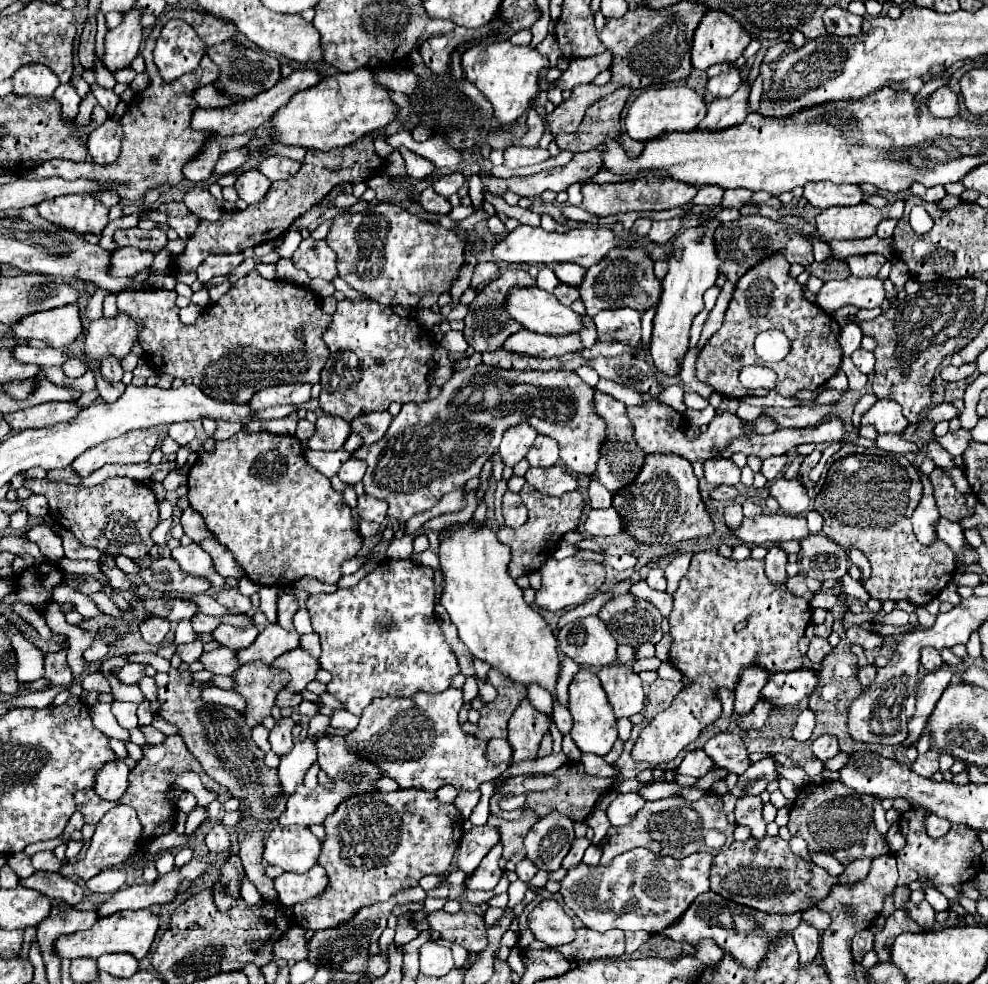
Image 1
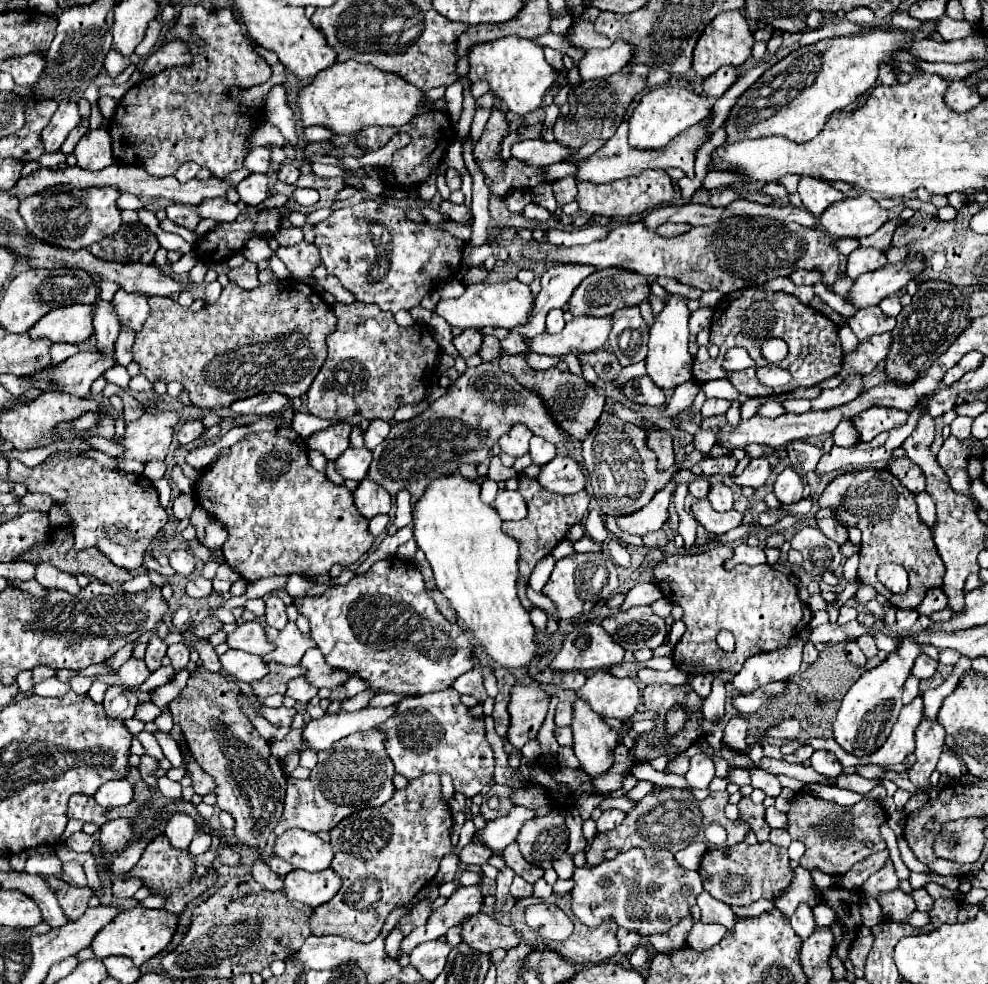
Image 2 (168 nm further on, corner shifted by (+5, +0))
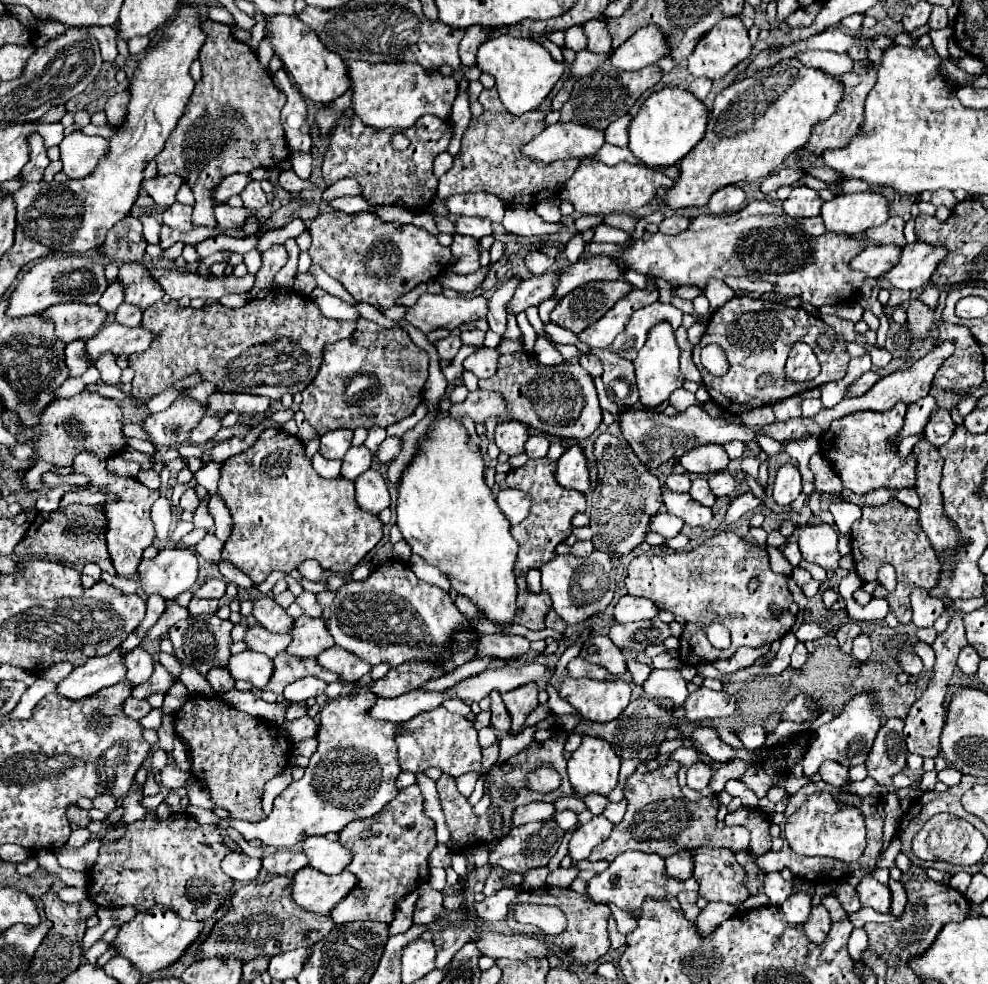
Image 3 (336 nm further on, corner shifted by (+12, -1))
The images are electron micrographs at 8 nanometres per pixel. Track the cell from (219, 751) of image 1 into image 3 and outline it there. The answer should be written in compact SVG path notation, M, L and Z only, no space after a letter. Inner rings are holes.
M189 698L175 714L175 732L189 748L191 774L207 786L211 802L225 808L233 818L259 822L265 818L261 794L265 784L289 764L289 748L293 746L275 726L265 726L257 718L237 712L219 698Z

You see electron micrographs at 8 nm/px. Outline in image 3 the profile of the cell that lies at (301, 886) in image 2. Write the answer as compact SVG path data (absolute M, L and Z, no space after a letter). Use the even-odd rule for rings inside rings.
M307 866L293 876L291 896L305 910L329 914L333 904L341 902L345 892L349 892L353 884L357 884L357 878L347 870L335 876L327 876Z

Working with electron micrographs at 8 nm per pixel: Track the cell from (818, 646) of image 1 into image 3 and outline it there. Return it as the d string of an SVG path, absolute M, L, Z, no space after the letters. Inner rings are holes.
M799 642L791 654L791 668L801 668L805 662L807 662L807 648L805 644Z

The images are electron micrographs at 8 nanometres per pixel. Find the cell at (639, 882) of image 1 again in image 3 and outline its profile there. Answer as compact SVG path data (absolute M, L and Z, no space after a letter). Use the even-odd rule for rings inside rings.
M623 852L619 854L607 870L599 872L587 882L587 894L585 898L593 904L615 904L621 910L627 910L631 916L637 916L641 912L641 906L645 898L653 900L671 900L677 898L685 890L697 890L697 880L679 880L665 874L665 860L657 854L645 854L645 852Z

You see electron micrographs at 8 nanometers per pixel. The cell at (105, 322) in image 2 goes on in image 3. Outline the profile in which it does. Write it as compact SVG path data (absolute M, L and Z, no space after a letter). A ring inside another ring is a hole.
M117 280L113 282L113 284L109 284L107 286L107 290L103 292L103 296L99 298L99 302L97 302L97 306L101 308L101 310L105 310L107 312L107 316L111 316L117 308L119 308L119 304L123 302L123 294L121 294L121 284L117 284Z

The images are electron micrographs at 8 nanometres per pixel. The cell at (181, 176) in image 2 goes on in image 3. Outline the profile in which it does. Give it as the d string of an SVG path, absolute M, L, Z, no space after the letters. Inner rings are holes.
M169 174L169 176L155 176L151 180L143 180L141 188L147 192L147 196L155 200L155 204L167 208L175 202L175 194L181 184L183 184L181 176Z

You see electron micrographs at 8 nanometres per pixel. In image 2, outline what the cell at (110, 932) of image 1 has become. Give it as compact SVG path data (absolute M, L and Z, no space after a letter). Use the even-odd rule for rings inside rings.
M138 905L134 909L126 909L120 915L116 915L116 919L108 923L94 937L90 947L94 949L98 959L104 959L110 955L124 955L124 957L130 957L136 967L140 967L142 963L162 953L170 945L176 929L178 929L178 915L168 913L166 909L146 909Z

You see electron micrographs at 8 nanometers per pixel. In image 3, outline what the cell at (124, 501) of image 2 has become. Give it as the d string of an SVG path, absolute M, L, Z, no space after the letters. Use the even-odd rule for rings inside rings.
M79 452L73 458L73 474L83 474L89 478L89 486L99 486L105 488L103 494L113 494L117 496L117 500L107 500L103 504L105 516L107 516L107 550L109 556L113 560L113 566L117 570L119 576L133 576L137 572L137 564L141 562L141 554L143 550L153 542L155 538L155 530L153 530L153 522L149 518L149 510L151 504L159 498L157 490L149 490L147 486L143 486L137 478L127 478L127 476L117 476L115 472L111 472L107 468L107 462L101 460L97 454L93 452Z

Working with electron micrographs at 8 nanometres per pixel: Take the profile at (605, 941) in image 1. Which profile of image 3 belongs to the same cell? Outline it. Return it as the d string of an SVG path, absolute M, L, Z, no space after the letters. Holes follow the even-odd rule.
M547 888L547 900L553 900L565 916L567 916L567 932L561 934L561 942L555 942L563 952L575 958L579 964L589 964L601 958L609 950L609 936L607 936L607 920L611 916L609 906L605 904L589 904L581 894L569 888Z

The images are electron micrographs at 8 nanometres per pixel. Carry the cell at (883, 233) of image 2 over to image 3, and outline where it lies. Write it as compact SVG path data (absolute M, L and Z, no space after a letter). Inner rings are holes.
M891 216L885 224L877 226L877 228L869 228L865 232L865 240L871 244L895 244L895 246L905 246L905 238L903 238L903 226L905 220L899 216Z

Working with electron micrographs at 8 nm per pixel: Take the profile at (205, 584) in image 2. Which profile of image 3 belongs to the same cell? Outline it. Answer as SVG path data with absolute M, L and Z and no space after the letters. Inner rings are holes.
M211 578L211 580L205 580L205 584L199 590L195 590L193 596L197 596L197 598L221 598L225 594L225 586L227 586L227 582Z

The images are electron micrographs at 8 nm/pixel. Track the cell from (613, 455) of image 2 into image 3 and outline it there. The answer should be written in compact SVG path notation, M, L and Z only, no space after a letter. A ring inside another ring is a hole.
M603 430L595 436L593 456L597 460L597 486L587 496L585 514L591 518L589 528L593 530L593 544L597 550L615 550L619 558L627 556L637 544L643 542L647 534L649 518L659 512L661 500L661 480L647 470L647 466L637 458L633 448L619 436Z

